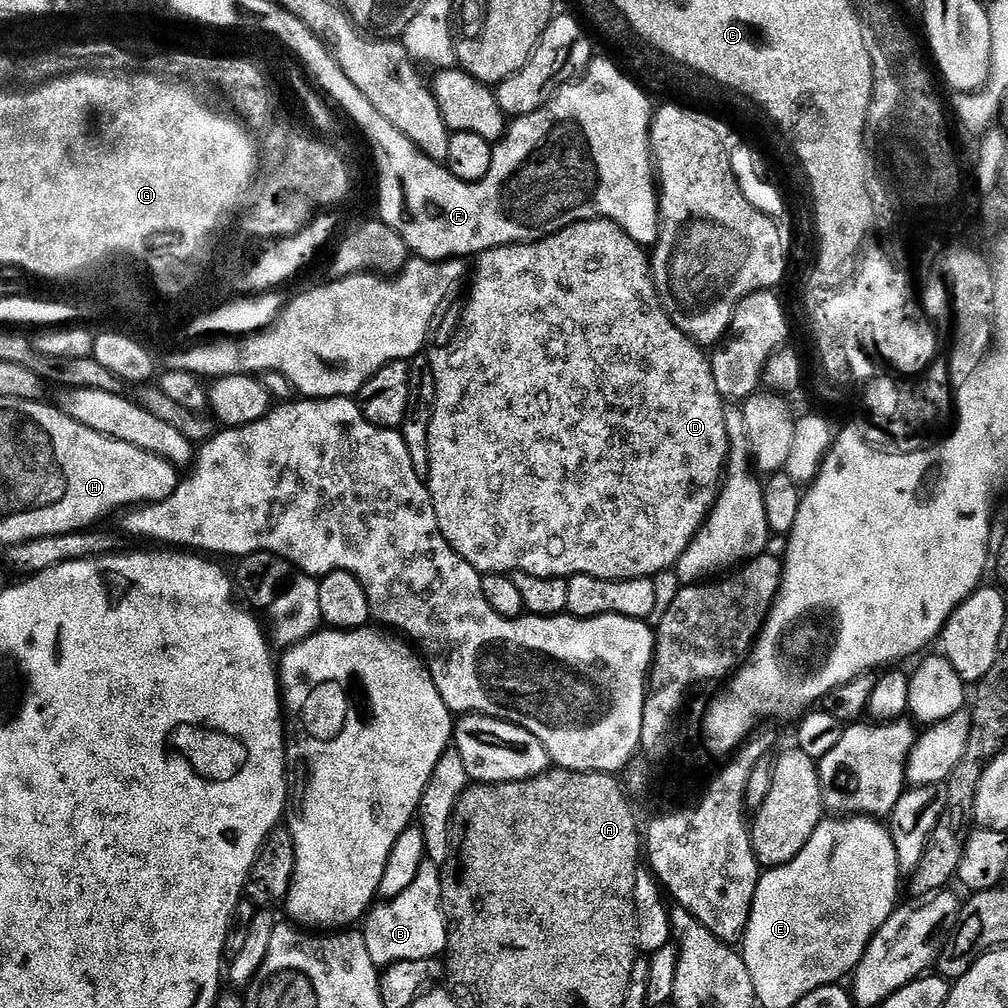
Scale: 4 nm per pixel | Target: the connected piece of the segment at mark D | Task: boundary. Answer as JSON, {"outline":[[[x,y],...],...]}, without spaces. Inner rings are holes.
{"outline":[[[577,220],[560,232],[548,236],[544,240],[534,240],[527,244],[503,244],[501,248],[492,248],[489,252],[480,253],[476,264],[476,277],[472,280],[472,289],[468,292],[468,301],[464,304],[464,317],[460,320],[460,333],[449,342],[448,348],[440,348],[436,357],[431,357],[432,373],[436,379],[434,395],[436,401],[431,401],[432,417],[430,418],[430,434],[428,435],[428,474],[426,483],[428,493],[434,506],[434,514],[438,518],[438,526],[448,540],[448,544],[470,566],[474,566],[482,574],[502,572],[511,574],[515,571],[534,574],[538,578],[559,576],[593,576],[603,580],[633,580],[634,578],[653,578],[659,572],[667,572],[677,565],[680,556],[690,546],[696,532],[704,524],[709,512],[716,502],[725,478],[725,469],[728,466],[730,441],[728,439],[726,418],[724,417],[726,401],[718,394],[714,386],[712,361],[706,355],[705,349],[694,343],[665,312],[660,304],[660,297],[656,295],[656,287],[652,281],[650,256],[647,251],[630,234],[626,234],[613,220]]]}

